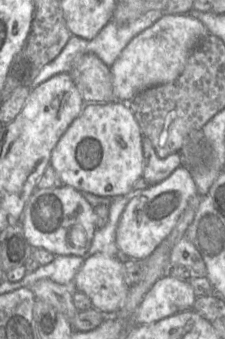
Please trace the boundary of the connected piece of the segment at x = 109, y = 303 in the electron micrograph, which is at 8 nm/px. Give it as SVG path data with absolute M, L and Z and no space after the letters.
M96 253L88 257L75 275L73 287L86 294L93 308L104 314L121 310L130 286L125 281L124 258Z

